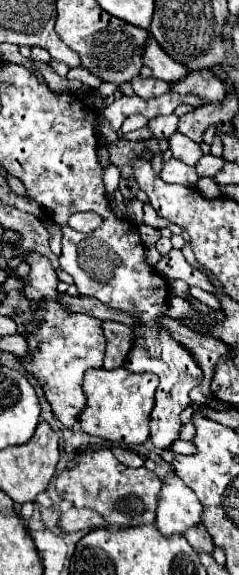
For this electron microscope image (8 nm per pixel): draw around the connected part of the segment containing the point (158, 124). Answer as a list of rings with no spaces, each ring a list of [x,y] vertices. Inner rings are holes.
[[[171,113],[167,117],[153,117],[153,119],[149,119],[149,129],[153,131],[155,137],[169,139],[171,133],[177,131],[177,115]]]

